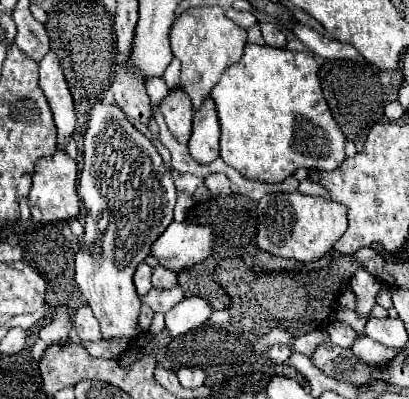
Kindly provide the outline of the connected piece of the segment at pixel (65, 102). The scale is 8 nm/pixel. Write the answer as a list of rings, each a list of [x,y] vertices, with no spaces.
[[[49,51],[39,63],[39,87],[45,93],[49,107],[53,111],[53,119],[57,125],[57,147],[63,149],[67,137],[75,131],[75,111],[73,111],[73,99],[67,89],[67,81],[63,77],[63,71],[59,67],[59,61],[53,51]]]

